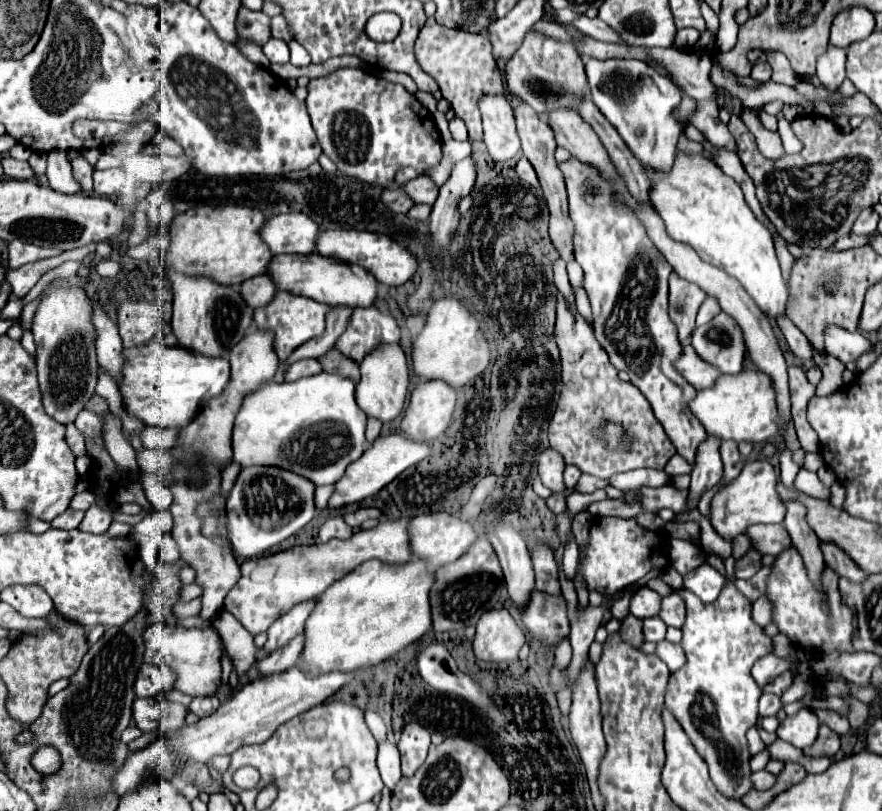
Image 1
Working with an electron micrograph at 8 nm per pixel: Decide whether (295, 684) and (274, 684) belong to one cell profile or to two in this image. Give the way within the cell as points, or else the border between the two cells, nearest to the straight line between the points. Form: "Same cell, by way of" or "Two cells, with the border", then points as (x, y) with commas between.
Same cell, by way of (284, 687)

